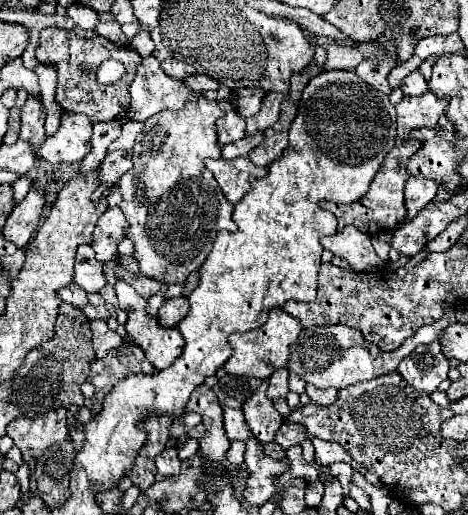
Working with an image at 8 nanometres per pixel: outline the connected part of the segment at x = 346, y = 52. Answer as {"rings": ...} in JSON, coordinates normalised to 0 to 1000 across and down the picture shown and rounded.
{"rings":[[[699,87],[712,95],[712,107],[699,103],[694,134],[759,134],[771,115],[754,115],[754,87]]]}

